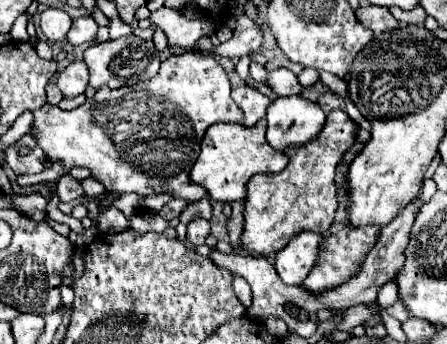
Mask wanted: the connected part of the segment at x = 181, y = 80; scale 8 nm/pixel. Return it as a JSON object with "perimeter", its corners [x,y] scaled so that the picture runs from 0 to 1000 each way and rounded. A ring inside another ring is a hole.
{"perimeter":[[[414,151],[405,163],[374,169],[351,221],[302,250],[271,256],[221,256],[208,285],[168,320],[136,320],[123,302],[101,297],[83,326],[74,326],[74,360],[65,390],[83,407],[83,424],[123,477],[141,477],[141,506],[159,488],[199,488],[204,512],[221,523],[244,558],[302,558],[320,570],[378,558],[391,576],[423,587],[450,581],[463,558],[445,535],[423,523],[423,488],[432,488],[459,378],[481,355],[530,355],[539,360],[539,314],[521,302],[517,238],[508,203],[454,151]]]}

